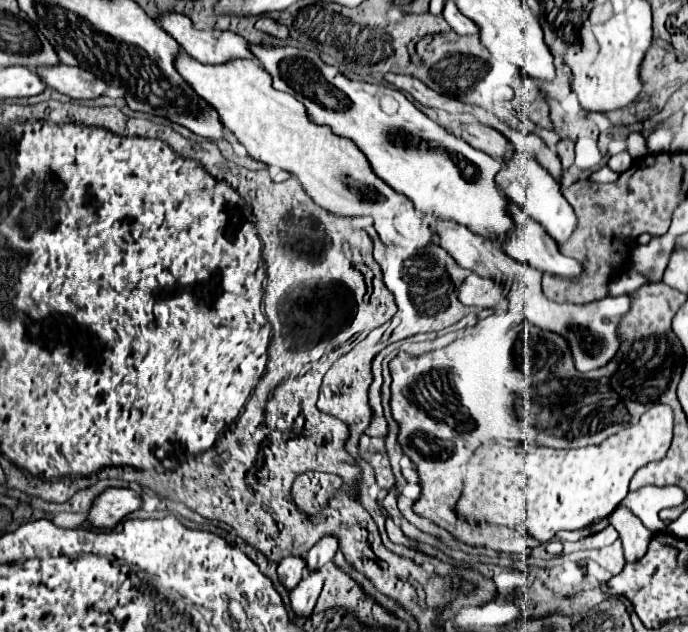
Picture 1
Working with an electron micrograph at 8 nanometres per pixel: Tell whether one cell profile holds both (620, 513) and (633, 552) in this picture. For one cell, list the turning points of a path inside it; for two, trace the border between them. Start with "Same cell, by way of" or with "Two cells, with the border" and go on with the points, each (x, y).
Same cell, by way of (627, 533)

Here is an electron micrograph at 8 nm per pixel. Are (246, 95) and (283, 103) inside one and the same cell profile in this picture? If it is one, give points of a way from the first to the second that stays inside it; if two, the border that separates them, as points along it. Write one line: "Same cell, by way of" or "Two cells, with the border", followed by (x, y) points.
Same cell, by way of (266, 99)

